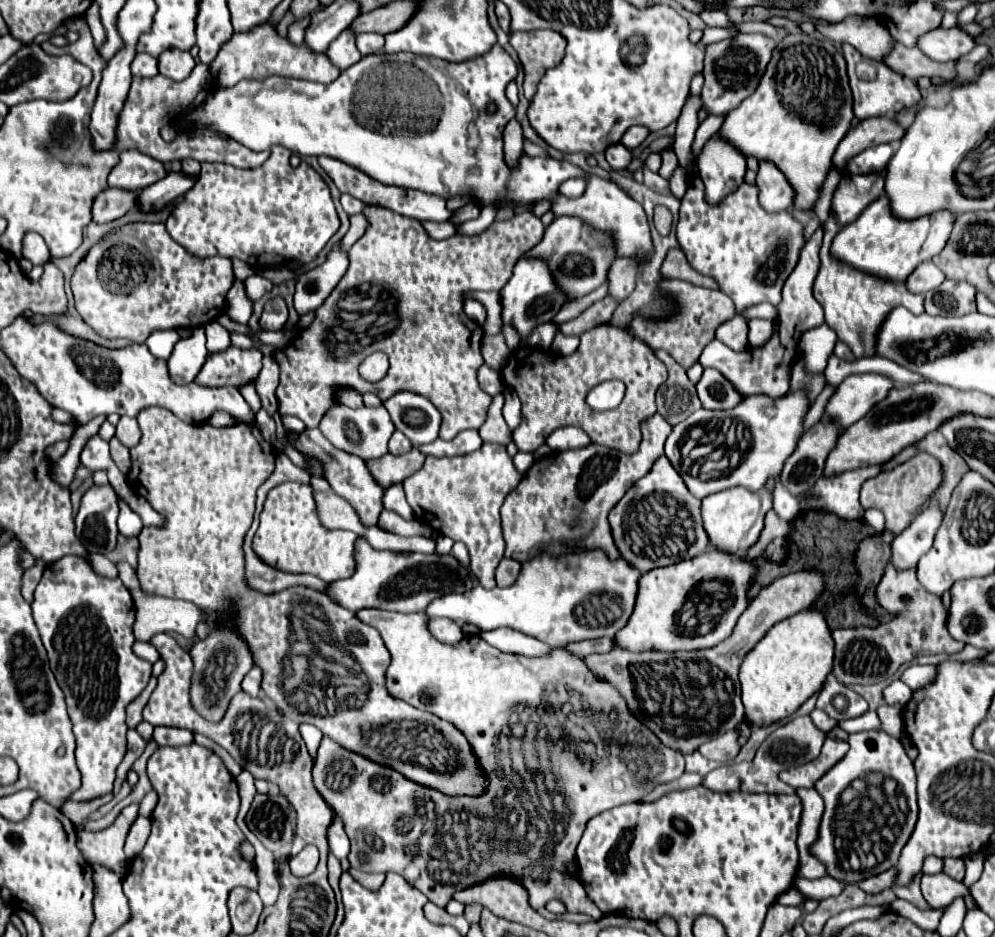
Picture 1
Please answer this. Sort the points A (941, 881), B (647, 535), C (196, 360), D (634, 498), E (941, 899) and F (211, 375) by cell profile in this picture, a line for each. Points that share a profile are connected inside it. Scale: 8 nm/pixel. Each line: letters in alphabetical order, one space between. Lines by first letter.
A E
B D
C
F

